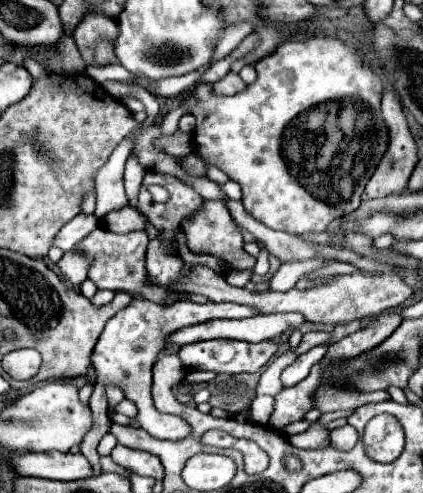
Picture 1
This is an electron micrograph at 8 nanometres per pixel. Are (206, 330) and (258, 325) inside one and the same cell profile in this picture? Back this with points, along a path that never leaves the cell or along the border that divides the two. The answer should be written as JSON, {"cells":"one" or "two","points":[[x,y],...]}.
{"cells":"one","points":[[232,329]]}

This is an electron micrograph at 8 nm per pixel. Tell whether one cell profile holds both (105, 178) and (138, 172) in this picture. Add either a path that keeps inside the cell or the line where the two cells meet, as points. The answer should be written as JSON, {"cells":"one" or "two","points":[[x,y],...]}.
{"cells":"two","points":[[131,155],[130,158],[127,160],[124,169],[124,187],[126,190],[126,195],[128,196],[128,199],[130,200],[131,204]]}

